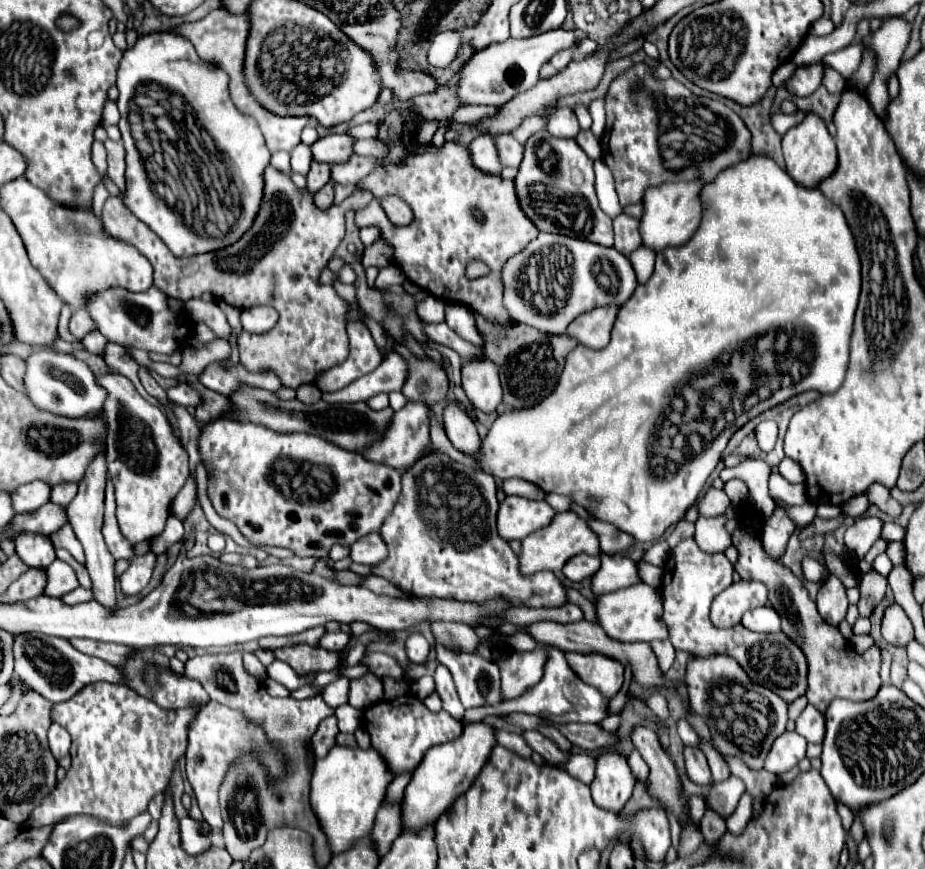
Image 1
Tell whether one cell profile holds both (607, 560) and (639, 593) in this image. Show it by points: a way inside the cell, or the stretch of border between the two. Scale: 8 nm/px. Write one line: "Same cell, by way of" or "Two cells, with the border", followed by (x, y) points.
Two cells, with the border (598, 596), (642, 582)

